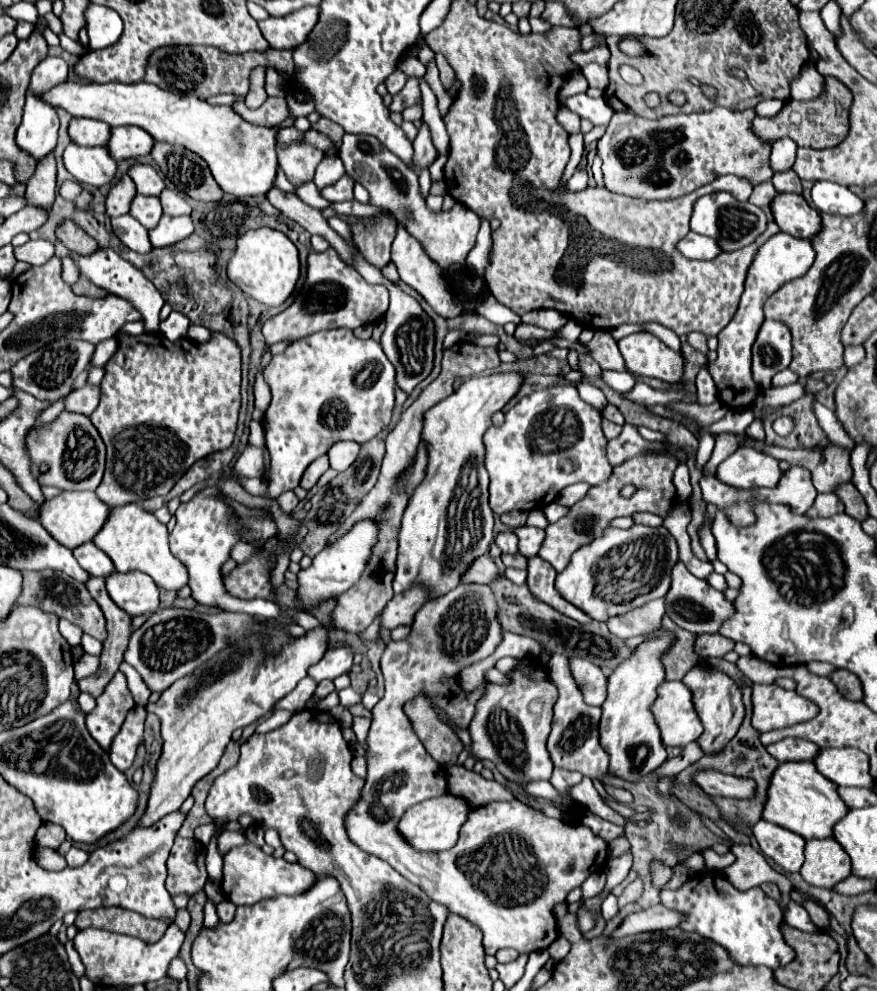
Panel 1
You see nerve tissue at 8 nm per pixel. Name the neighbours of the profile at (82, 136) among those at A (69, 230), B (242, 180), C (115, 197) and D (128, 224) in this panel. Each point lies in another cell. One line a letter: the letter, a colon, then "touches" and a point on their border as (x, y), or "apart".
A: apart
B: touches (93, 119)
C: apart
D: apart

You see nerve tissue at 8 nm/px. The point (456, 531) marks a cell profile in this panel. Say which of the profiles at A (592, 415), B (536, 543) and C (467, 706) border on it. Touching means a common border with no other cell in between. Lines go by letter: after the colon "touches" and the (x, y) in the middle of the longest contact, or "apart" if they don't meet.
A: touches (487, 472)
B: apart
C: touches (446, 593)

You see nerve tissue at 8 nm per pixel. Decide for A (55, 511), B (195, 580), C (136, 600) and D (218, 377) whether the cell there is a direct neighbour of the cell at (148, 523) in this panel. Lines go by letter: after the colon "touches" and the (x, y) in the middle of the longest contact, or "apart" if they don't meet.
A: touches (103, 524)
B: touches (178, 559)
C: touches (140, 571)
D: touches (127, 503)

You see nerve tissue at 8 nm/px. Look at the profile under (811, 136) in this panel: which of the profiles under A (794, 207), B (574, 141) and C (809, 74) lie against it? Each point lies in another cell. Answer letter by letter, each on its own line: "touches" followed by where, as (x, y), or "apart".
A: apart
B: apart
C: touches (815, 98)

